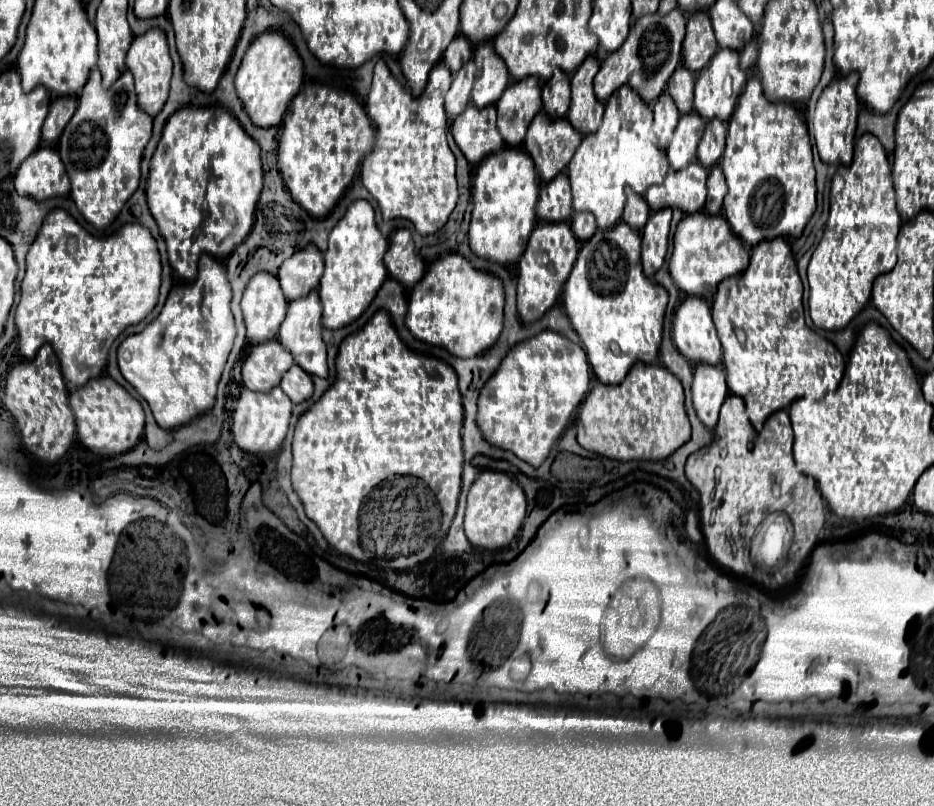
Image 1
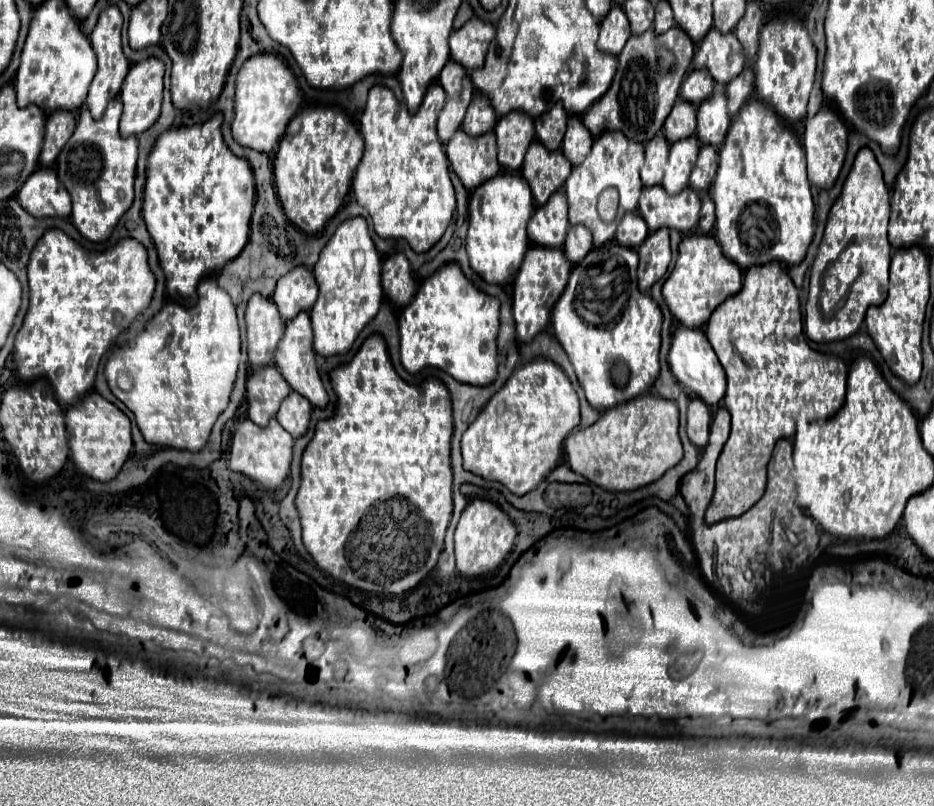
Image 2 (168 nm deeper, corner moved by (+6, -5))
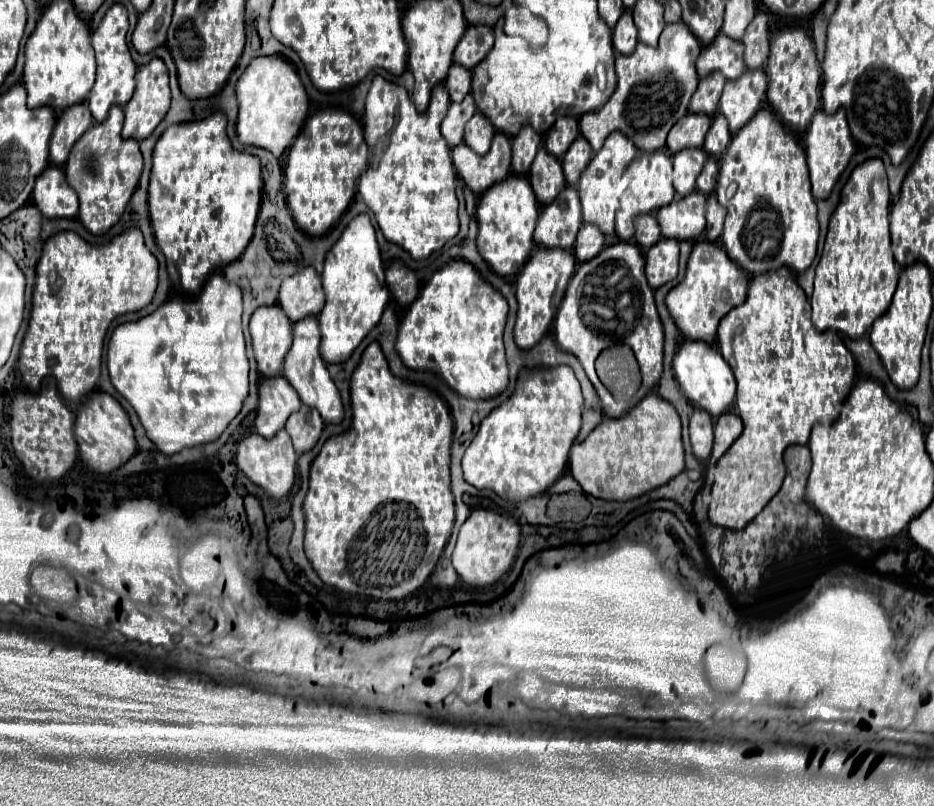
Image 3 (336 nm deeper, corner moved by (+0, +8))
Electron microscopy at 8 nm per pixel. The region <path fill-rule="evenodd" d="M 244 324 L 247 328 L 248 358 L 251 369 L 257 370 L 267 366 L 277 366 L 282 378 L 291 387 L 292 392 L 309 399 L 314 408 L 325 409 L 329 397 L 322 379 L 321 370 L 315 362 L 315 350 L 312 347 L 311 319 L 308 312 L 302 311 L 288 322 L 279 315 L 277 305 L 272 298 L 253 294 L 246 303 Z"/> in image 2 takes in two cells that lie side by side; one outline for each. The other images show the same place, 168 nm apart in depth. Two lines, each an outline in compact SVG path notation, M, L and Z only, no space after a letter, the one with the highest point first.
M253 294L246 303L244 324L247 328L248 358L251 369L274 366L277 346L284 337L284 319L272 298Z
M302 311L294 319L286 322L284 337L275 351L274 366L277 366L282 378L291 387L292 392L309 399L314 408L325 409L330 400L322 379L320 379L321 370L318 369L315 362L315 355L315 350L312 347L310 314Z

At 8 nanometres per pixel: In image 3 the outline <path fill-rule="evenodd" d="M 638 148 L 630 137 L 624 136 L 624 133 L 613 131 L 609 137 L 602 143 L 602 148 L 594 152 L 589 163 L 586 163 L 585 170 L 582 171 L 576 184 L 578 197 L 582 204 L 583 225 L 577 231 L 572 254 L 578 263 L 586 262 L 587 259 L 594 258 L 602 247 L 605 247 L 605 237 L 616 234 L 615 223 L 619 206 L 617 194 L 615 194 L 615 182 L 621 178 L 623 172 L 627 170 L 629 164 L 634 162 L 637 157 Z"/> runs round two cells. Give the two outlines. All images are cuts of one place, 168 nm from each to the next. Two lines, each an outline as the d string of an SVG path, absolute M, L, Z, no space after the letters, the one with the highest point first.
M613 131L609 137L602 143L602 148L594 152L589 163L586 163L585 170L582 171L576 184L578 197L582 204L583 223L592 223L601 230L604 237L616 234L615 223L619 206L617 194L615 194L615 182L621 178L623 172L627 170L629 164L634 162L637 157L638 148L630 137L624 136L624 133Z
M584 223L577 231L572 254L578 263L586 262L587 259L594 258L602 247L605 247L605 237L601 230L592 223Z

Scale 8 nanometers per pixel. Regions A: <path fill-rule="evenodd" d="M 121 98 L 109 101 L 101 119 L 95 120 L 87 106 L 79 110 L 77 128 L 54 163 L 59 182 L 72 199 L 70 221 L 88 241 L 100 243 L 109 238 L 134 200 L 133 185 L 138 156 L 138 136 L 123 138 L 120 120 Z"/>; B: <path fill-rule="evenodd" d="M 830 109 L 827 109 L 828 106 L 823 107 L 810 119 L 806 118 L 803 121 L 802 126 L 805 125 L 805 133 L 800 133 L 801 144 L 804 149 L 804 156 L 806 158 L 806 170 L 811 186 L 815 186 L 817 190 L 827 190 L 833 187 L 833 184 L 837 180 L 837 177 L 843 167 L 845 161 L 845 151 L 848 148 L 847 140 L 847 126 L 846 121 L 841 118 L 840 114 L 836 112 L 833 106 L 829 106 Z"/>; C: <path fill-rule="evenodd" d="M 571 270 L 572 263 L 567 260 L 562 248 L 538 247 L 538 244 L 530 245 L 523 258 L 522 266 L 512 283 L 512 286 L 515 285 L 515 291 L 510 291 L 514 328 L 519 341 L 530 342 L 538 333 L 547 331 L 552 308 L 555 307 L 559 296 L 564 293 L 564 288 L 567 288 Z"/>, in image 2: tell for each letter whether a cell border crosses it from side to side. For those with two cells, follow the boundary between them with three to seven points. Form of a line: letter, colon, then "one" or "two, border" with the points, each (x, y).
A: one
B: one
C: one

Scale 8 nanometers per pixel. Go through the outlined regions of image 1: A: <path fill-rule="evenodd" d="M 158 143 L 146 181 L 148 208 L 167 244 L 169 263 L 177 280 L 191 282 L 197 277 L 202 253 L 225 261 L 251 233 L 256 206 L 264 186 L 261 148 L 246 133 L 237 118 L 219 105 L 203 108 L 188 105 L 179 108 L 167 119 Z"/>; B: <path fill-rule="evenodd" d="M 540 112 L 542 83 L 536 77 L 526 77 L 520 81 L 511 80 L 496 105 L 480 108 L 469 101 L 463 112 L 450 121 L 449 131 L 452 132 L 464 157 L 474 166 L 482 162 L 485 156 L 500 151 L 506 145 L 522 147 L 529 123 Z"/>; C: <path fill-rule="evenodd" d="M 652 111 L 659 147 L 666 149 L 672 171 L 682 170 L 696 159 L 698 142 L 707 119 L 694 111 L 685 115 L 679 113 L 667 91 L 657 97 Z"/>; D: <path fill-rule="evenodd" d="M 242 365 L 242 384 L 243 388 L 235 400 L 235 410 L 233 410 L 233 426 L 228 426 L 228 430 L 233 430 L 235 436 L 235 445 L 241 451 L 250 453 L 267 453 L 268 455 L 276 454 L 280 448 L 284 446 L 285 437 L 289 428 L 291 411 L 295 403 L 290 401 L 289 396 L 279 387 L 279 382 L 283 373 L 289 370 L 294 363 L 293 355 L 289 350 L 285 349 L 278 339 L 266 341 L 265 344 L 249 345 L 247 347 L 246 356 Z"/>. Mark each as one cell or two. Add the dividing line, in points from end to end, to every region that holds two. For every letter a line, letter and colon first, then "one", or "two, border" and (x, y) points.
A: one
B: two, border (496, 105), (496, 129), (506, 144)
C: two, border (681, 114), (672, 131), (671, 139), (666, 149)
D: two, border (243, 385), (259, 392), (267, 392), (275, 385), (278, 385)

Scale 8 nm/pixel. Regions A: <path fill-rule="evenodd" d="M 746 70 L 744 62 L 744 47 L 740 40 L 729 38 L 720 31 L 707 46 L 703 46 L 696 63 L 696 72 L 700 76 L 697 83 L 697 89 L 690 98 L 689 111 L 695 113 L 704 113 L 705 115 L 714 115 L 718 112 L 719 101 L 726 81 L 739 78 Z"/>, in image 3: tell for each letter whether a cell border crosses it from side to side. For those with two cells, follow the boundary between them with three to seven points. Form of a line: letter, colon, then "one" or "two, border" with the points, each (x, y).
A: two, border (700, 78), (717, 70), (726, 80)

